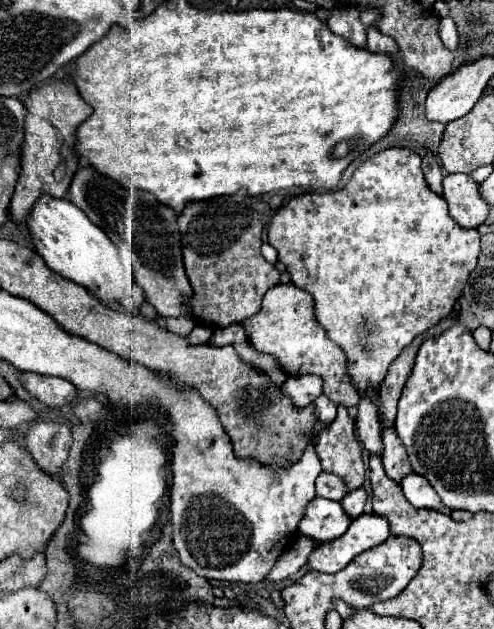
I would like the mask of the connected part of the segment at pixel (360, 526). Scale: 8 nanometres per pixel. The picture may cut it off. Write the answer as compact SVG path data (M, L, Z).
M362 514L356 520L352 520L344 536L340 536L334 542L320 544L312 552L308 566L310 570L334 574L342 570L354 556L382 544L388 536L390 536L390 528L384 518L374 516L374 514L370 516Z

